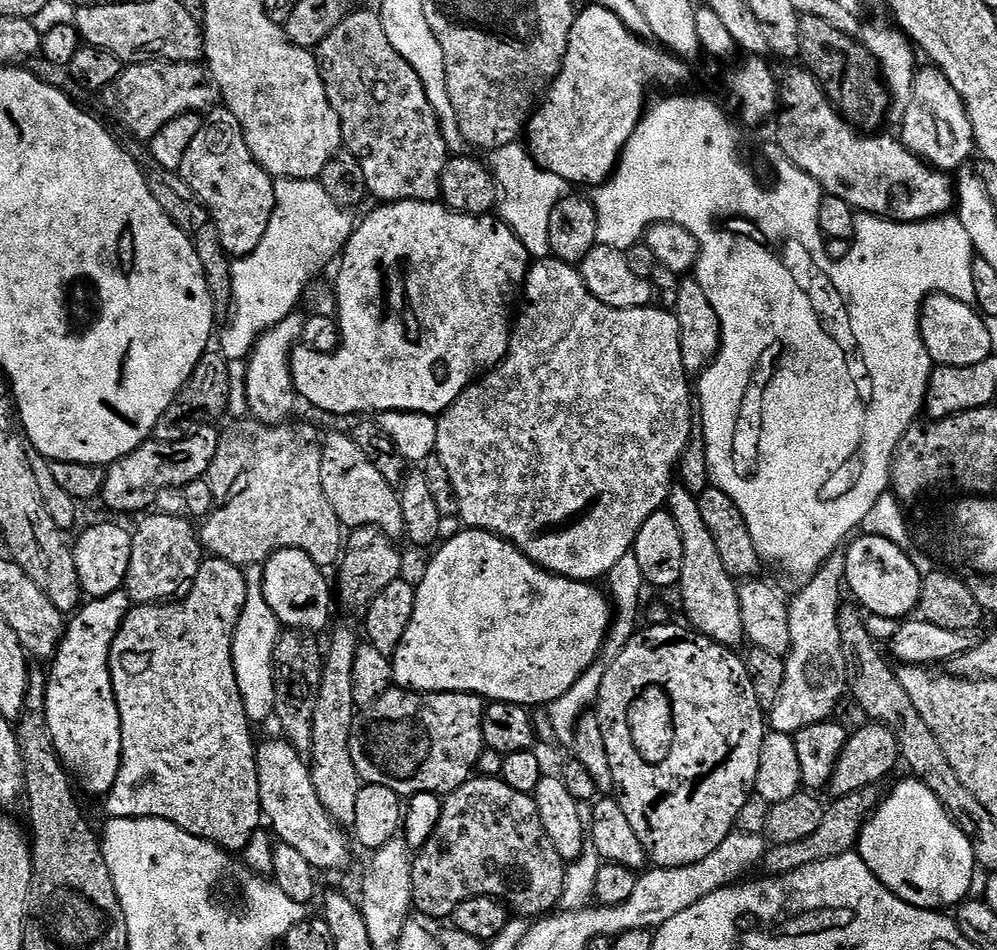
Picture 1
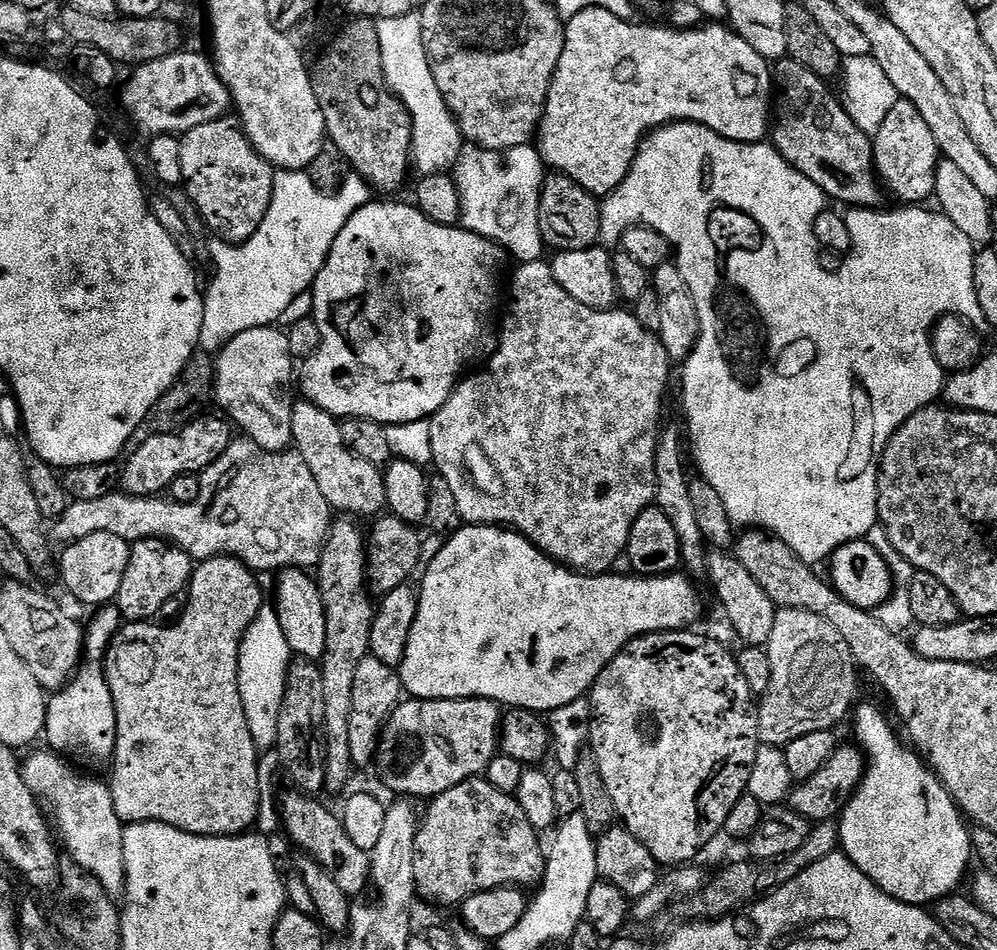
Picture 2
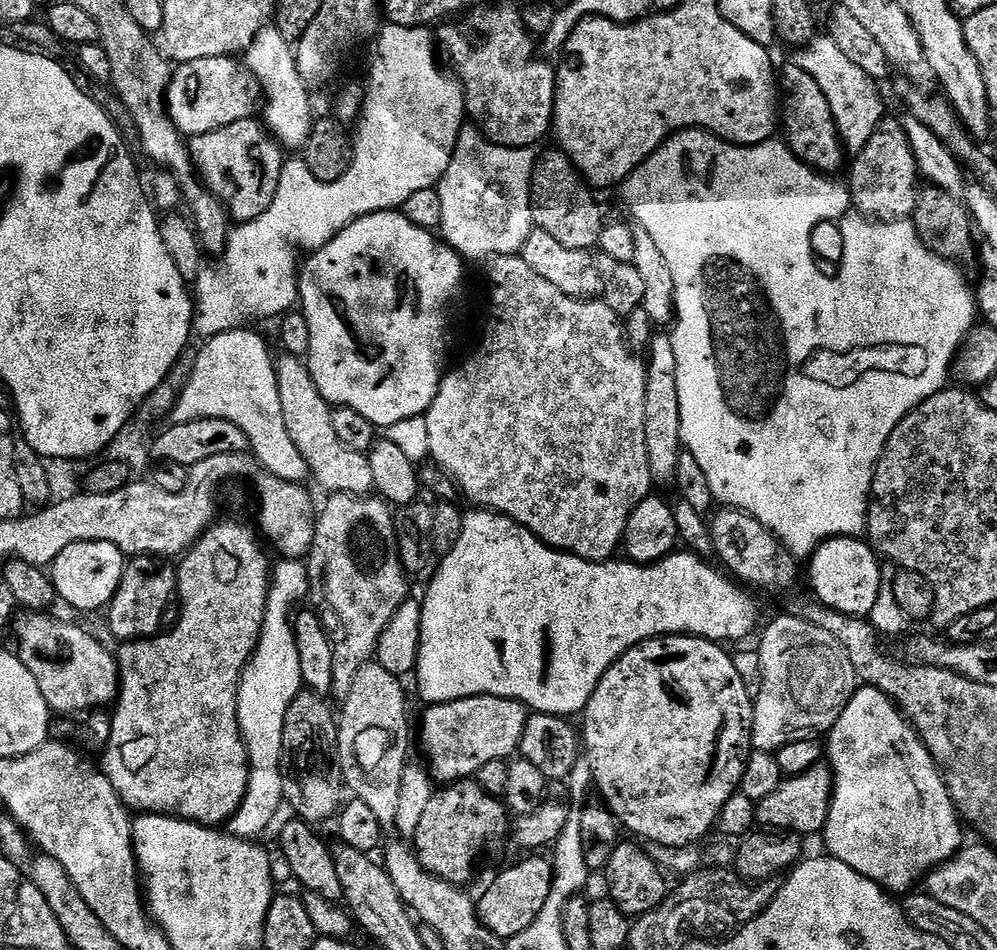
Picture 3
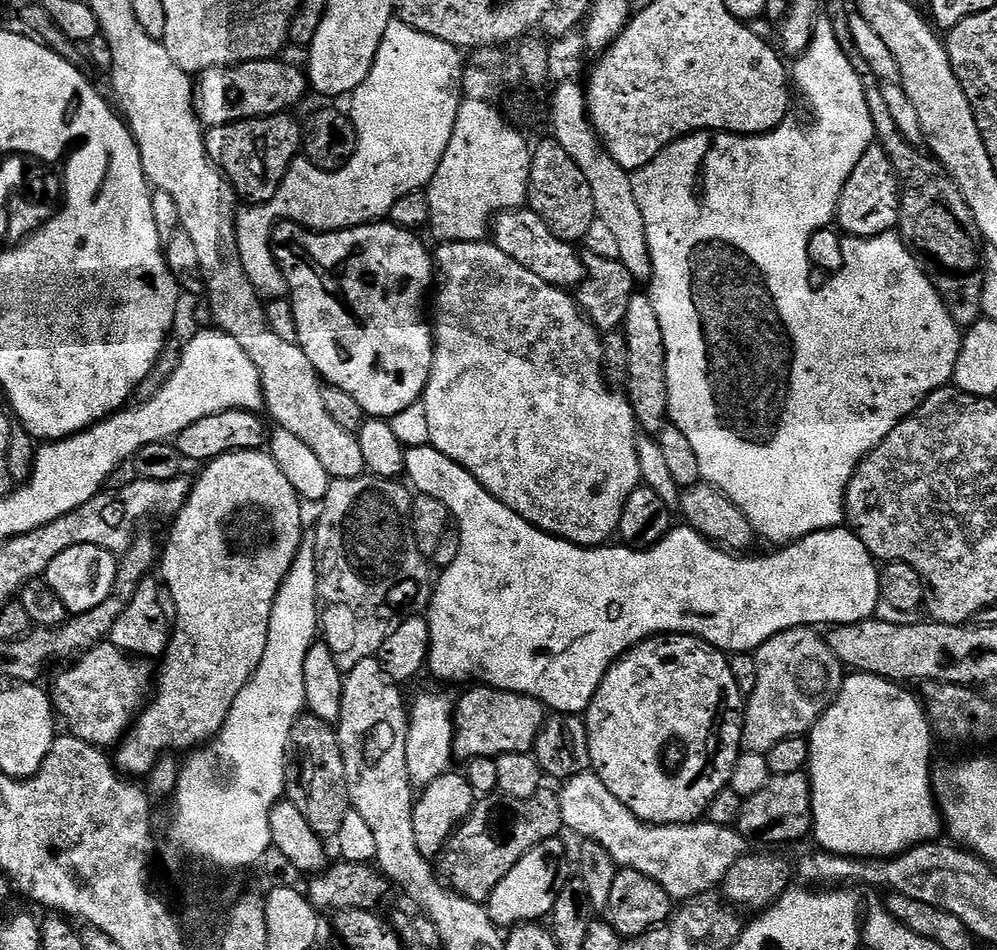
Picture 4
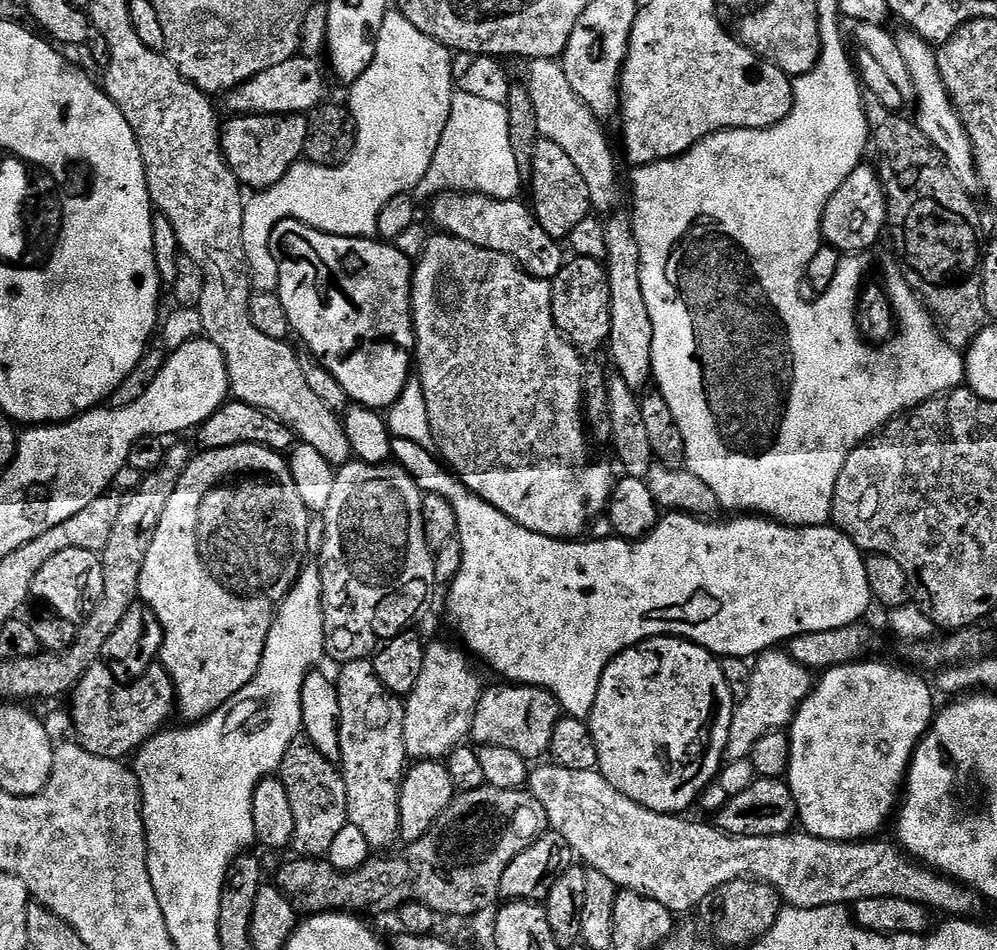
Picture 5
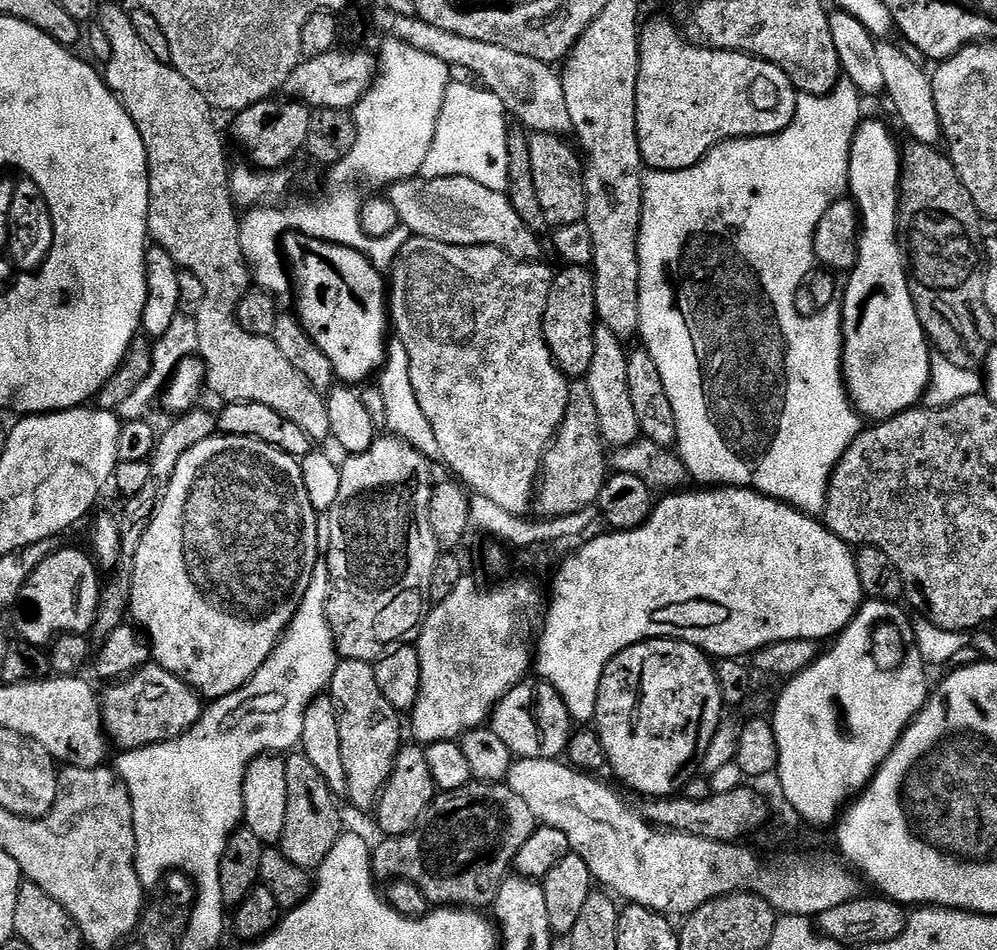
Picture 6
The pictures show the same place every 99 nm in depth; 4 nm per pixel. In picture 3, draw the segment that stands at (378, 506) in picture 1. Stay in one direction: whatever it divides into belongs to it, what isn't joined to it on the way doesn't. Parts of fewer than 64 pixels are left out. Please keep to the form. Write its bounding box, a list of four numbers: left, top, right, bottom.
[274,354,374,495]

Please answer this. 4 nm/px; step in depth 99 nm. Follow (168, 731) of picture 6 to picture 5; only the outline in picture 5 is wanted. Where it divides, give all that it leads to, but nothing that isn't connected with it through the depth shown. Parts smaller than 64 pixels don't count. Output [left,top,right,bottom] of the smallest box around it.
[70,662,176,761]

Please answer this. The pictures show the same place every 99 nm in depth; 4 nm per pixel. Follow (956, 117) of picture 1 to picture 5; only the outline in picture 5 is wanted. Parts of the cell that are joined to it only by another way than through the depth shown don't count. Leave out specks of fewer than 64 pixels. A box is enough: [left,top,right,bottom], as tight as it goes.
[820,164,887,254]

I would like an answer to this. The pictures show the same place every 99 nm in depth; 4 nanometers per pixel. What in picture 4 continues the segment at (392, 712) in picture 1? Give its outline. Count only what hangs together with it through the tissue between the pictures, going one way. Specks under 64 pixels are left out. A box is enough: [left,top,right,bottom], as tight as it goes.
[452,686,546,762]

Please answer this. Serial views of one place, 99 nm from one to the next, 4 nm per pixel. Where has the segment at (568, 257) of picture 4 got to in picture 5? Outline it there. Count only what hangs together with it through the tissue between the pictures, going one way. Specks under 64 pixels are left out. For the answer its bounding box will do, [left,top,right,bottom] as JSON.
[435,190,566,281]

